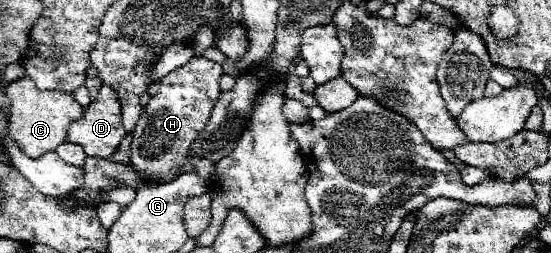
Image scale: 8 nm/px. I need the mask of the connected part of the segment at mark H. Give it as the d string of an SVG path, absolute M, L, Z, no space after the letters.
M194 56L186 66L174 70L172 74L160 80L160 88L156 94L150 96L136 128L132 140L132 164L140 166L152 182L166 182L176 176L176 162L184 162L182 172L196 172L204 180L210 180L216 172L212 162L204 162L202 158L188 158L188 146L196 140L196 136L204 130L206 122L210 120L212 106L220 96L220 82L222 66L206 60L202 56Z

